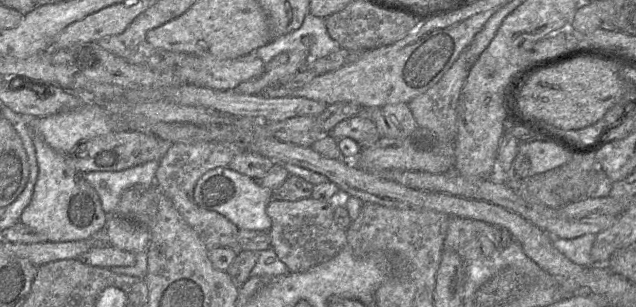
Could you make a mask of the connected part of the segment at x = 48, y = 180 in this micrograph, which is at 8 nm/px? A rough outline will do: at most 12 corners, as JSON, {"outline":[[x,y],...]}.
{"outline":[[34,135],[38,177],[19,221],[63,243],[109,215],[63,154]]}

